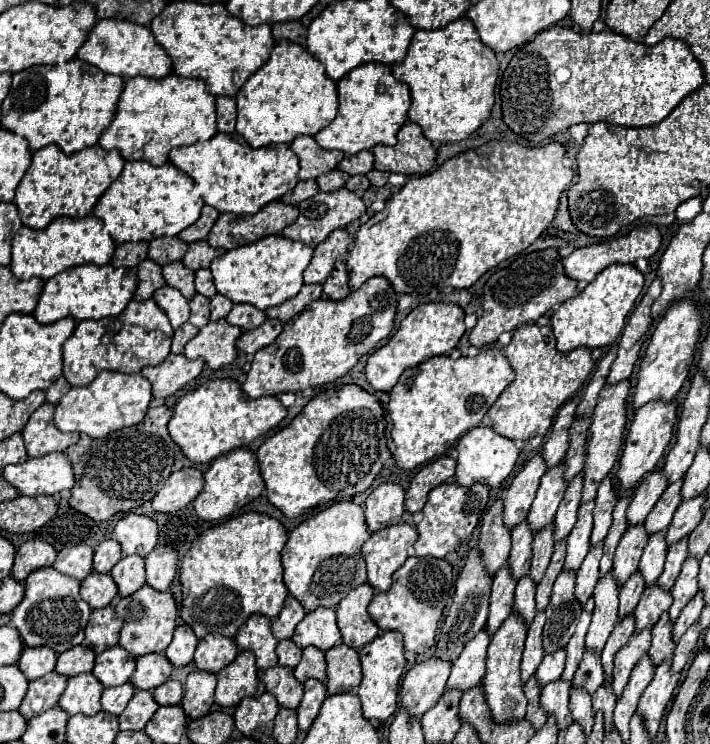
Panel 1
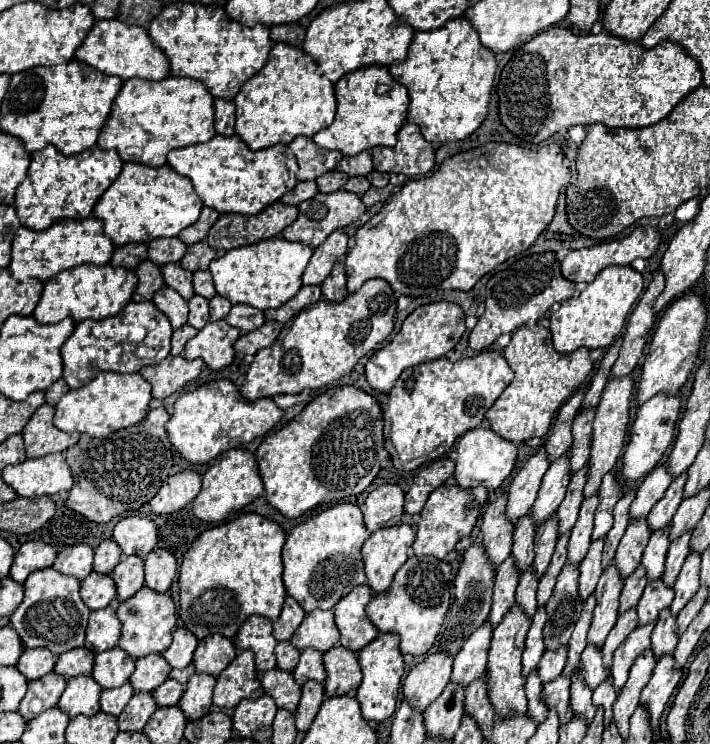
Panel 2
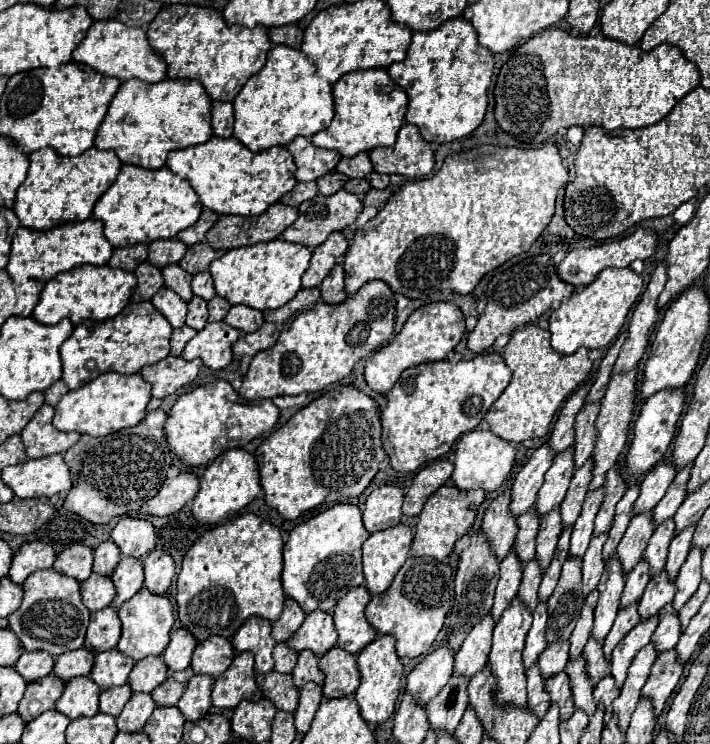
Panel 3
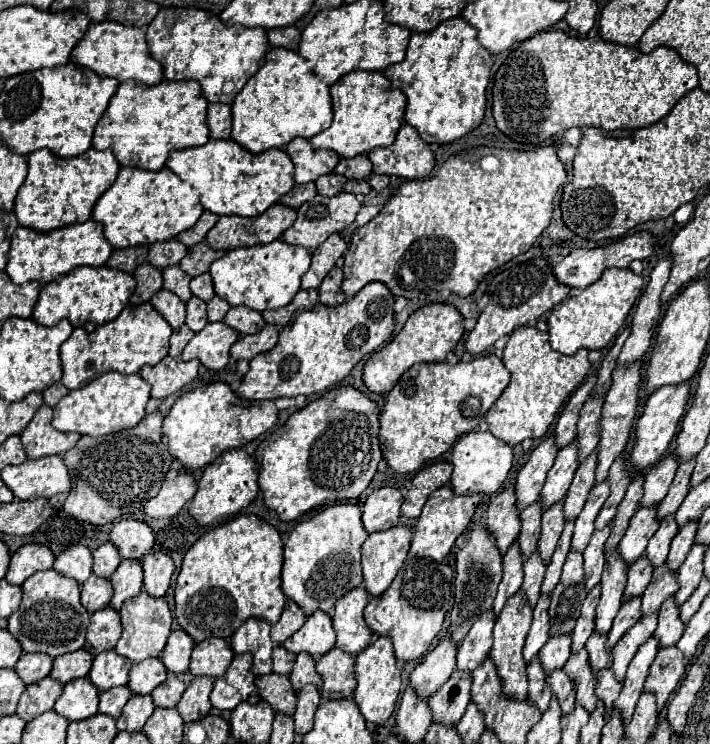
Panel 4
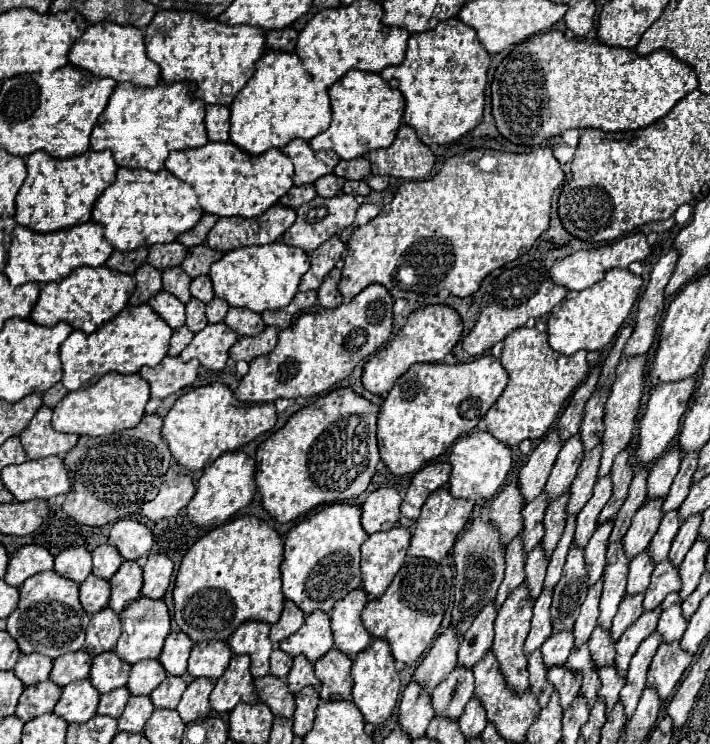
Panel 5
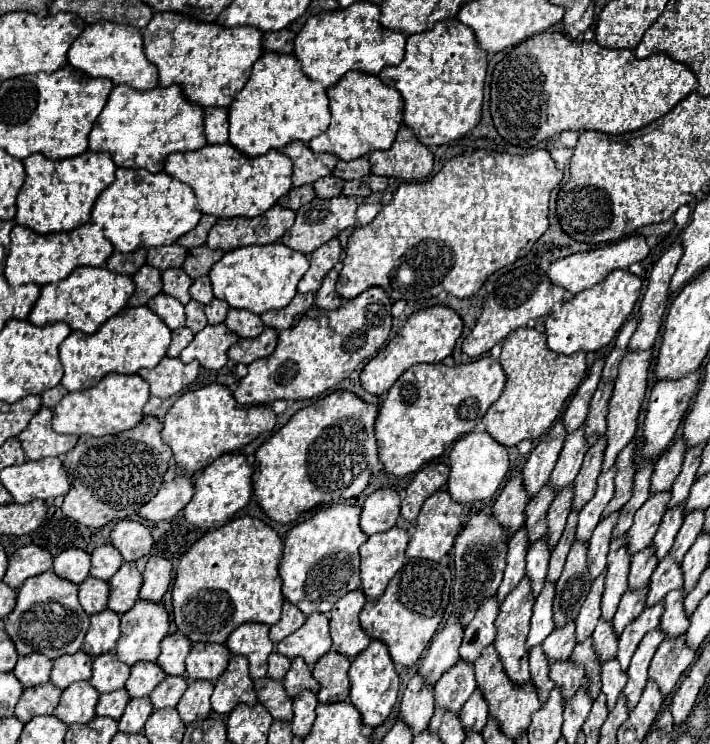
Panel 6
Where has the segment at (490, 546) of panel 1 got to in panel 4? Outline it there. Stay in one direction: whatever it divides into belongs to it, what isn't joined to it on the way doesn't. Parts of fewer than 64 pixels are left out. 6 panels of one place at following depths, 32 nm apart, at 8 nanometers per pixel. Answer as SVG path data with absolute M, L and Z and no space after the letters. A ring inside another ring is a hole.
M514 486L504 488L488 506L486 526L496 536L498 548L506 554L508 546L516 540L520 532L520 510L516 508Z

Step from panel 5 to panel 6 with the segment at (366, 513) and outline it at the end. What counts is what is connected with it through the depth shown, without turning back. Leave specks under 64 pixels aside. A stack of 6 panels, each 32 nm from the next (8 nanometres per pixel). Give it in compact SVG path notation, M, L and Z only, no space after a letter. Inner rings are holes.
M376 490L362 506L360 528L366 536L390 530L400 516L400 496L396 490Z

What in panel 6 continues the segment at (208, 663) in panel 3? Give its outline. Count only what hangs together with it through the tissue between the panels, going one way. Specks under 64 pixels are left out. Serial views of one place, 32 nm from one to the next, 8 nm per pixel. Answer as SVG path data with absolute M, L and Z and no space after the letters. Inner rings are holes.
M192 644L192 650L186 658L186 676L190 680L216 680L228 666L228 660L230 652L224 644Z

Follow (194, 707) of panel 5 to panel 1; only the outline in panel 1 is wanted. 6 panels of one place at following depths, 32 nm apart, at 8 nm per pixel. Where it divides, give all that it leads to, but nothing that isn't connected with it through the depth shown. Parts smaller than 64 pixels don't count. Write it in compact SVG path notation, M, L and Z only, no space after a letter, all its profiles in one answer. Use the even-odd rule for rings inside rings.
M194 670L184 684L184 698L180 706L184 708L186 716L196 720L210 712L210 706L214 704L214 688L216 688L216 676L210 672Z

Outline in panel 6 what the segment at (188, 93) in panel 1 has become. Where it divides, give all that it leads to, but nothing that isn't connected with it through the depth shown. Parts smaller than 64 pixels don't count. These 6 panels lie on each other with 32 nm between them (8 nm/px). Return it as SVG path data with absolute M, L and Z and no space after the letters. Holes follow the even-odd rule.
M120 84L112 88L108 102L90 132L88 150L108 152L120 168L144 168L156 174L162 172L168 154L192 152L206 146L202 116L204 110L188 104L178 86L138 92Z

